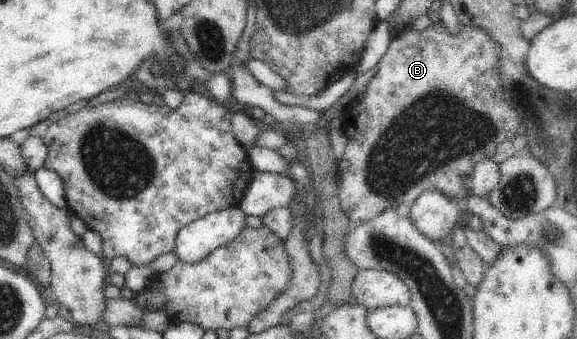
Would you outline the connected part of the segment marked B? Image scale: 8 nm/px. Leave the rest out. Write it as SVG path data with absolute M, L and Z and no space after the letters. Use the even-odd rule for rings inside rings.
M440 22L423 31L408 26L401 36L392 38L362 98L350 104L360 109L358 116L345 124L347 146L338 160L337 193L352 223L357 225L373 219L398 204L412 206L428 189L442 191L459 202L472 194L471 188L466 189L462 184L462 176L470 175L480 160L493 158L496 147L516 135L521 125L519 112L505 96L499 69L500 50L501 46L483 26L464 22L460 23L460 31L456 34L448 32Z

